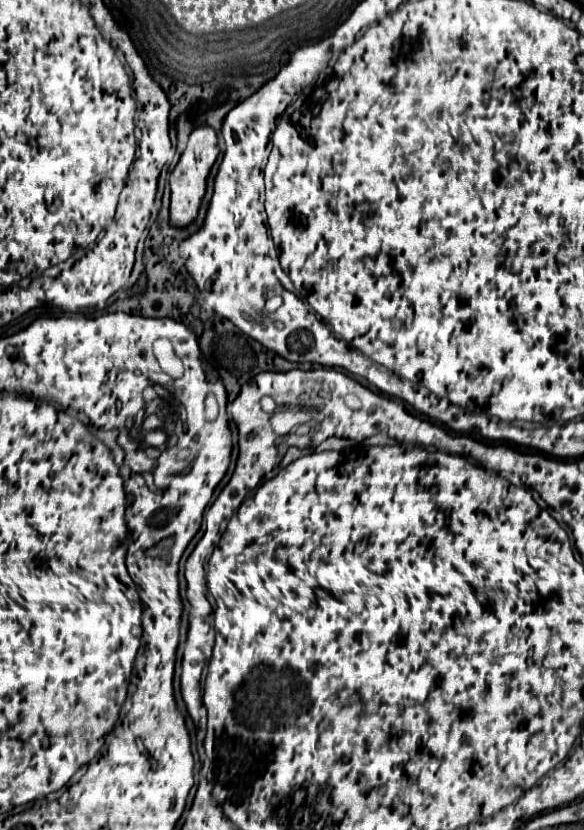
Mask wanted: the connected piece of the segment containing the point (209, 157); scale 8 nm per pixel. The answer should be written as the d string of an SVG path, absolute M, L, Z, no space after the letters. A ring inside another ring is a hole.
M200 125L200 127L196 127L196 129L190 133L188 147L186 147L186 151L182 153L182 157L180 157L178 165L174 167L174 171L170 173L170 189L172 189L170 225L172 225L172 227L184 229L184 227L190 227L190 225L196 221L200 203L202 203L204 193L206 193L206 179L208 179L208 175L210 175L210 169L212 169L212 165L214 165L218 153L220 153L218 135L216 135L216 131L214 131L210 125Z

